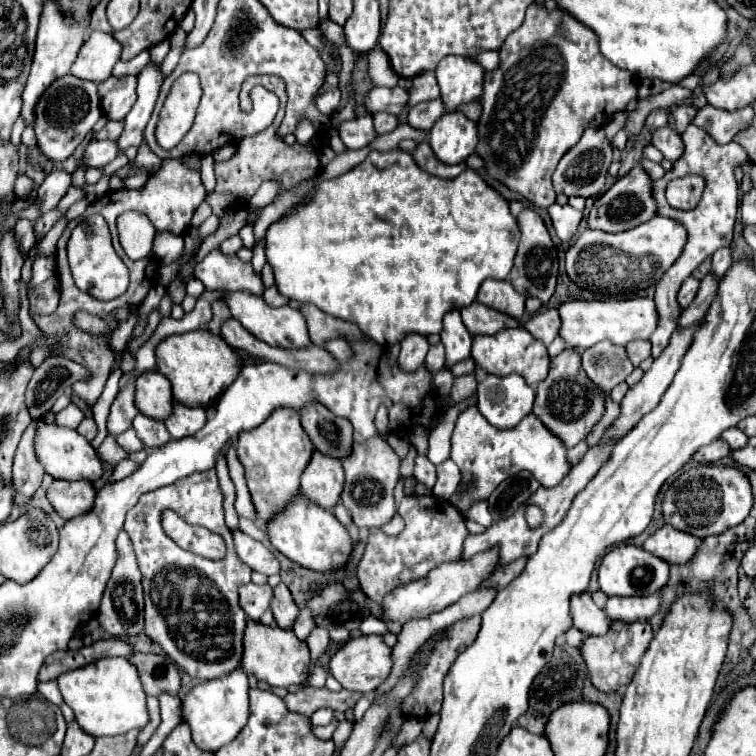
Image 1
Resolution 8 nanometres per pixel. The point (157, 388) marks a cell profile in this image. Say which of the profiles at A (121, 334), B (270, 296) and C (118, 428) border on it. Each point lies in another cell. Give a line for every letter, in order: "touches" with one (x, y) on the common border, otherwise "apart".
A: apart
B: apart
C: touches (133, 396)

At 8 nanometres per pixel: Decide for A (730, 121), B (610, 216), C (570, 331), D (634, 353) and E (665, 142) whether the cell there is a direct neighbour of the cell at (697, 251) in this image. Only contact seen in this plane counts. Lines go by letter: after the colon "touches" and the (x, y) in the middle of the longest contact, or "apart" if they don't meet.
A: touches (709, 134)
B: touches (653, 197)
C: touches (657, 315)
D: touches (651, 347)
E: touches (683, 147)

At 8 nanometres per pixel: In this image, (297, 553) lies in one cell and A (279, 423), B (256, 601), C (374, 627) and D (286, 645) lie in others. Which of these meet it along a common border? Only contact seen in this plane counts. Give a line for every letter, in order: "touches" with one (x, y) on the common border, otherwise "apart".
A: touches (276, 514)
B: apart
C: apart
D: apart

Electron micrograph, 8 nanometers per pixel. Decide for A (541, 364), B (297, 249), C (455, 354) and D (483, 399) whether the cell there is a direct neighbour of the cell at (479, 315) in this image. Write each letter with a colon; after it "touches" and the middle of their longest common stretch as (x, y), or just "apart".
A: touches (496, 332)
B: touches (468, 304)
C: touches (464, 324)
D: apart

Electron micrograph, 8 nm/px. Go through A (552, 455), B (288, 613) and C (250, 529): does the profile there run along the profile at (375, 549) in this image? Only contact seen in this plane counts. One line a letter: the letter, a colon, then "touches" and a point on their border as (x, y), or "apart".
A: touches (456, 509)
B: apart
C: apart

